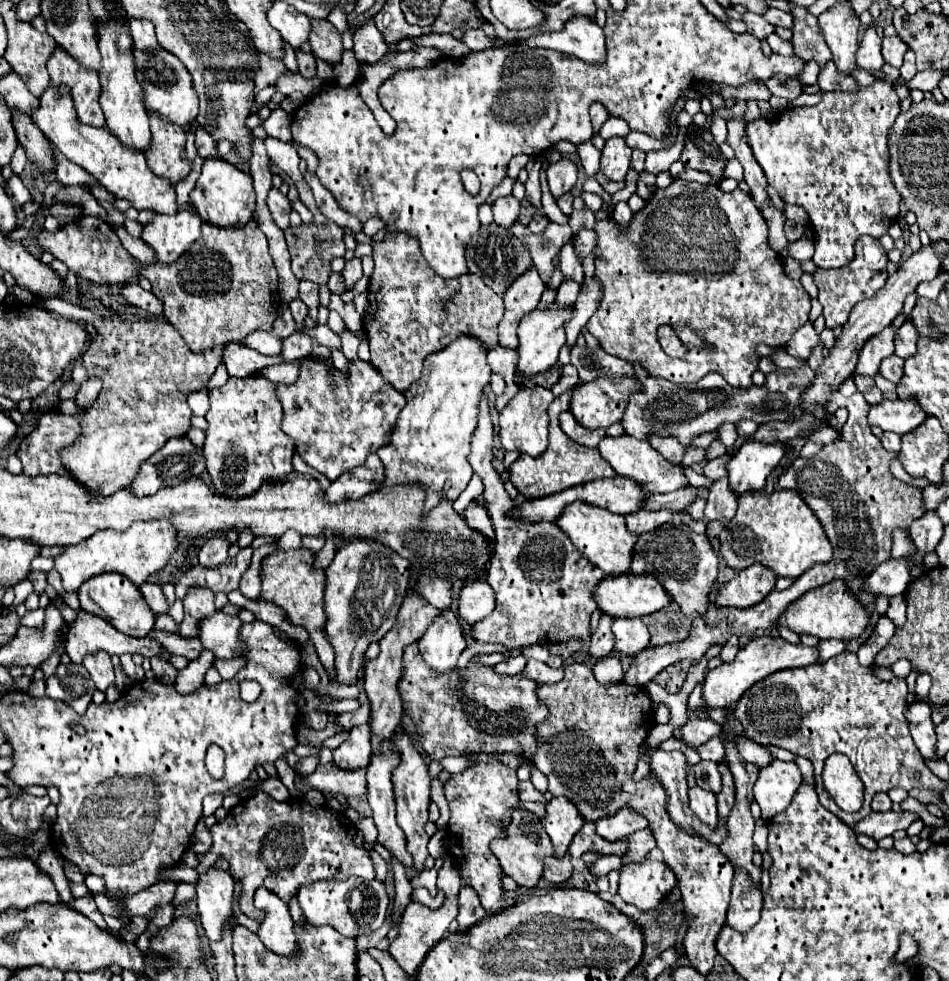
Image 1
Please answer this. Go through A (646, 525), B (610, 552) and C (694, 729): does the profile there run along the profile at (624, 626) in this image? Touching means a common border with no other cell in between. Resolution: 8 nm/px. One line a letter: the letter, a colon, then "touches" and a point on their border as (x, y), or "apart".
A: apart
B: apart
C: apart

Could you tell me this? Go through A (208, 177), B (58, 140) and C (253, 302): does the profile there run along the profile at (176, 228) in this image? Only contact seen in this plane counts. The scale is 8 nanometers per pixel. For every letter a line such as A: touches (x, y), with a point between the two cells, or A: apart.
A: touches (198, 215)
B: touches (168, 213)
C: touches (184, 252)

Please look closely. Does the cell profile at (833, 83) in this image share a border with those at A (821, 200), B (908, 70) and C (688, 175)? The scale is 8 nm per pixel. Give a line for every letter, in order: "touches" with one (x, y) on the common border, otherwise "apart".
A: touches (842, 90)
B: apart
C: apart

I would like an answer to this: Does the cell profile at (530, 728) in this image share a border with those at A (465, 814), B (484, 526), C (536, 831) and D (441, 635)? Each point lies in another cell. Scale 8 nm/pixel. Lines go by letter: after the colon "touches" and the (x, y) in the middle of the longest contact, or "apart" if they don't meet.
A: touches (486, 753)
B: apart
C: apart
D: touches (429, 665)

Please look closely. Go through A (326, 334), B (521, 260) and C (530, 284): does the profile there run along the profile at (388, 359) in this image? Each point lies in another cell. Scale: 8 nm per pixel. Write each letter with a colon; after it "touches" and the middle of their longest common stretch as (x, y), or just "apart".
A: apart
B: touches (485, 283)
C: touches (500, 320)

